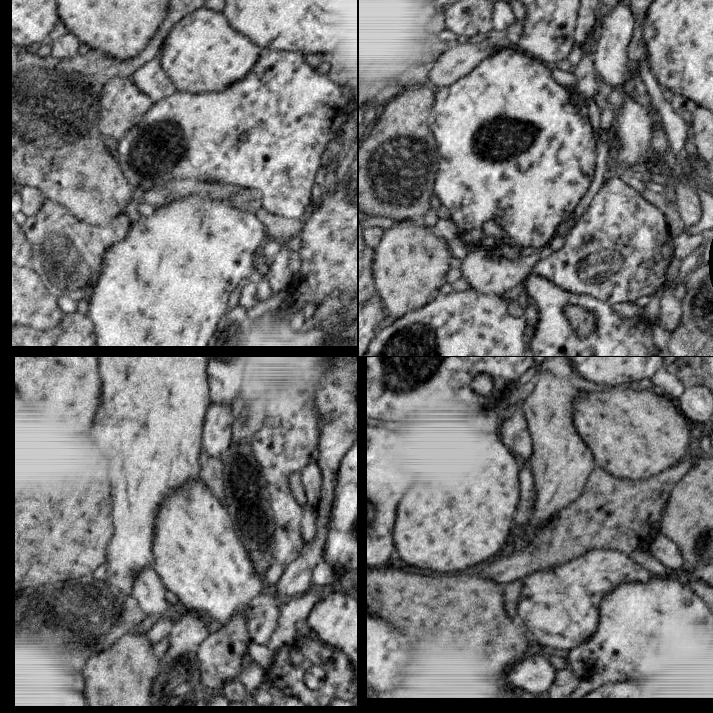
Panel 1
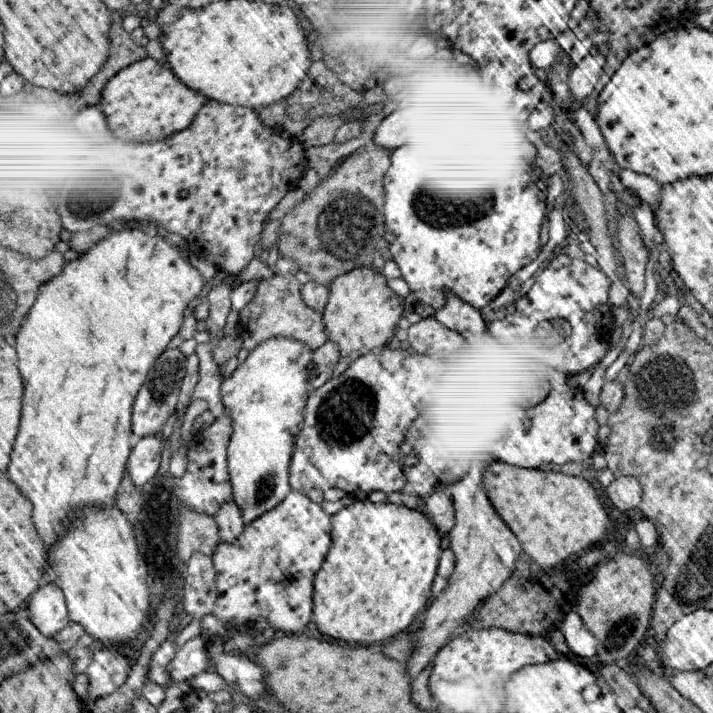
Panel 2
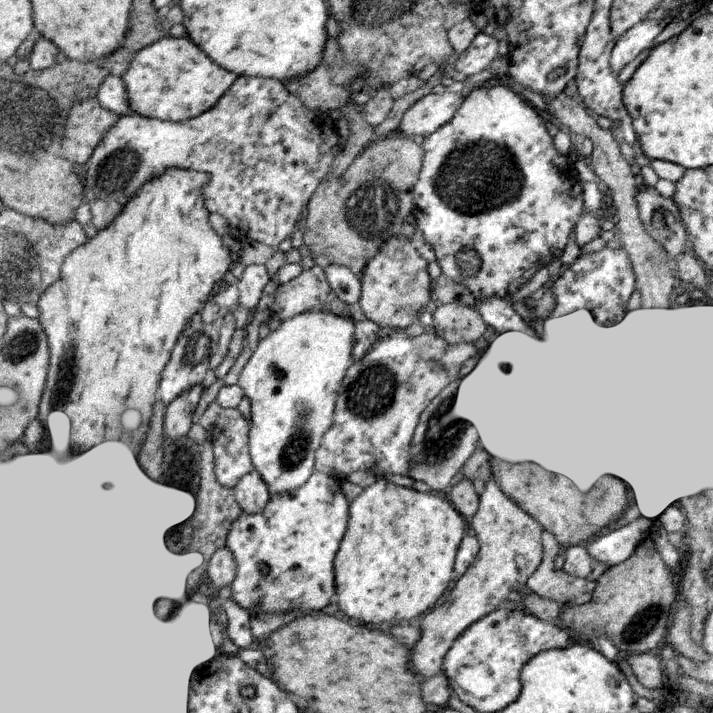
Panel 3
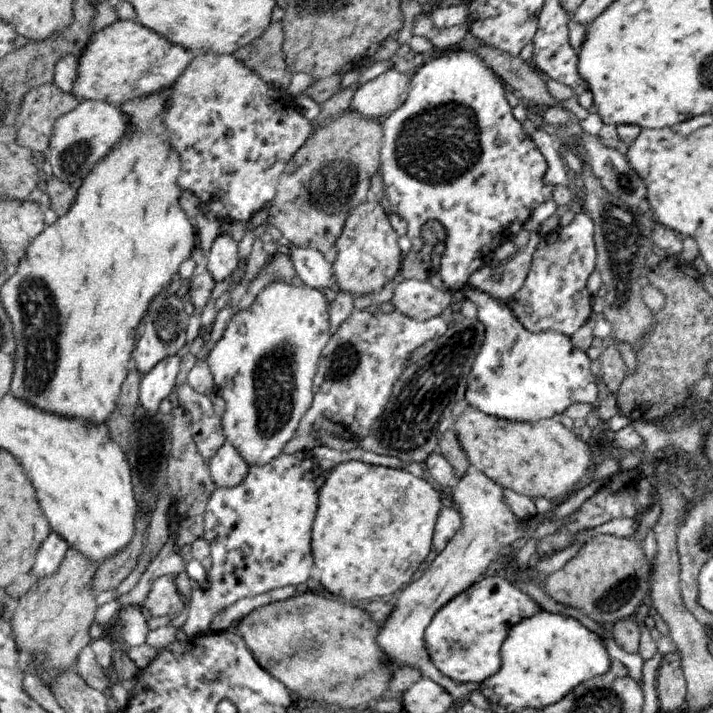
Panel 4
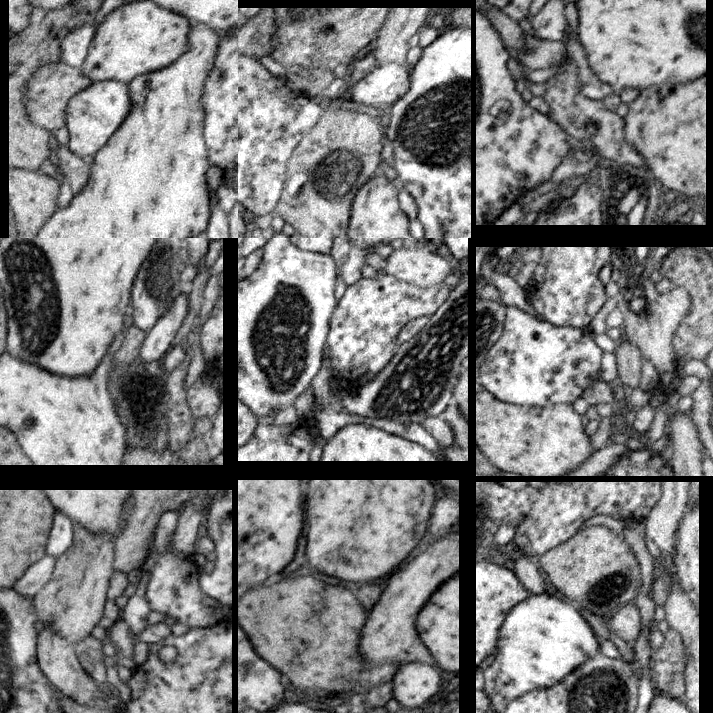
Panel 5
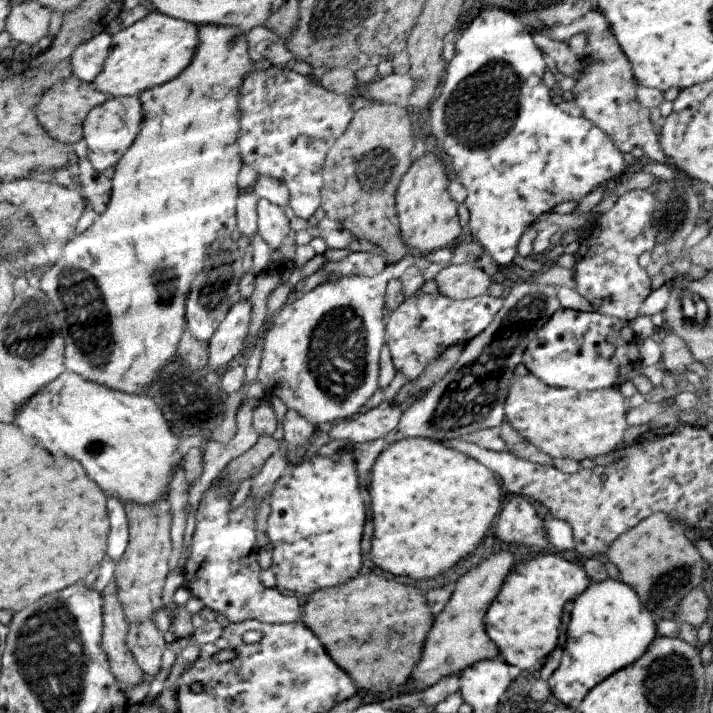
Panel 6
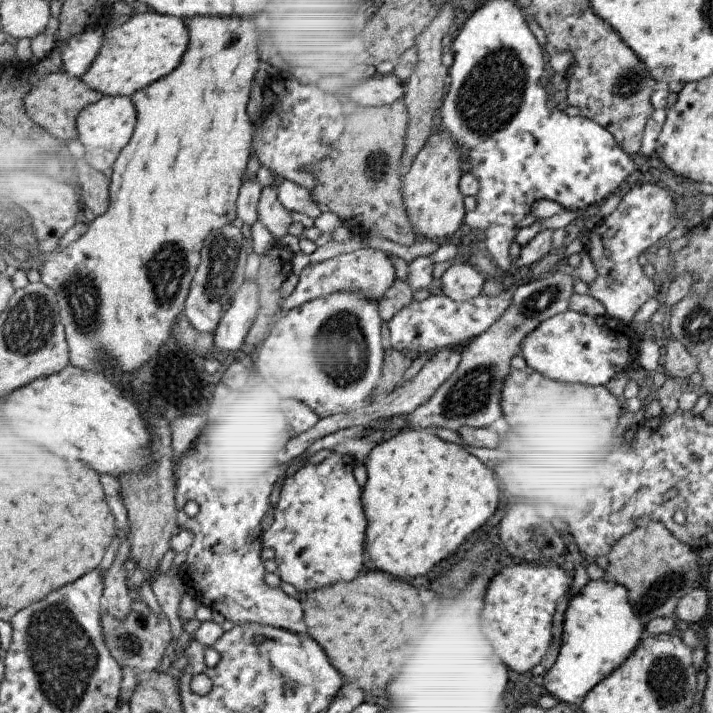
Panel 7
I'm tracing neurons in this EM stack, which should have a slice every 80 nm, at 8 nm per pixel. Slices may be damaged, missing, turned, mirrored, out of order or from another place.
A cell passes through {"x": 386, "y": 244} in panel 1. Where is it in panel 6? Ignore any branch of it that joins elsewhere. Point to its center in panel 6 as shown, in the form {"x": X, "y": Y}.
{"x": 428, "y": 218}

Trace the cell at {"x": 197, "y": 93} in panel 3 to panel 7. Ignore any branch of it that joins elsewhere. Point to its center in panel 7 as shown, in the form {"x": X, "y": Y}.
{"x": 151, "y": 44}

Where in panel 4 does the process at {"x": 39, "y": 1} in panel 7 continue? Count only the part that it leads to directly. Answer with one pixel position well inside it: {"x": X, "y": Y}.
{"x": 0, "y": 39}

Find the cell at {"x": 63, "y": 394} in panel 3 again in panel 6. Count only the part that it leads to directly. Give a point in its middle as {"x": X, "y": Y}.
{"x": 122, "y": 287}

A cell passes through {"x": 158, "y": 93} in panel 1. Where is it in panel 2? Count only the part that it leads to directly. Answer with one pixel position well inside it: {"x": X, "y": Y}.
{"x": 91, "y": 122}

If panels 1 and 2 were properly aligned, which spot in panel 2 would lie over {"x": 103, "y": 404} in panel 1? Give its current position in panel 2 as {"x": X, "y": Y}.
{"x": 28, "y": 446}

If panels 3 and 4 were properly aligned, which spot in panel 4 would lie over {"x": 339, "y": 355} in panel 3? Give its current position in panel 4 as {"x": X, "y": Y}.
{"x": 310, "y": 334}

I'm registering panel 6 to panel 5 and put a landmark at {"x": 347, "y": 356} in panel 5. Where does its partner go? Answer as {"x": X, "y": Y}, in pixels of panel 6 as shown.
{"x": 399, "y": 375}

